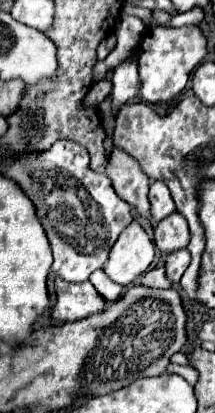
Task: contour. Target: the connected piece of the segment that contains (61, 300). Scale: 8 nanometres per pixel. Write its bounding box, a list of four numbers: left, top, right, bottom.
[52,277,108,321]

